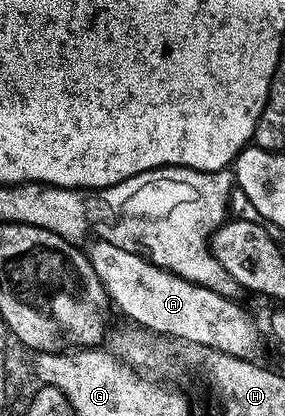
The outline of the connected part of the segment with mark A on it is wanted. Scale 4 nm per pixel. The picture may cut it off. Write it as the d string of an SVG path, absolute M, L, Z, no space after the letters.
M94 239L93 245L87 248L87 255L95 274L103 282L112 305L117 307L131 320L136 327L150 332L156 332L159 336L167 336L170 339L179 339L188 344L203 345L219 350L221 353L229 353L233 357L252 359L256 357L261 338L254 320L248 312L241 309L234 299L213 291L209 287L202 286L182 276L169 272L157 264L146 260L137 252L123 250L106 240Z

